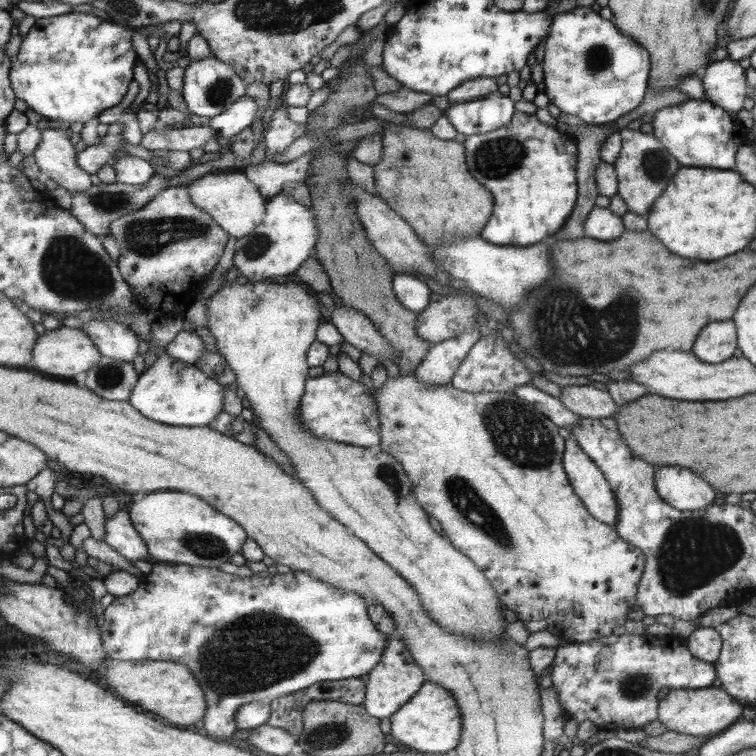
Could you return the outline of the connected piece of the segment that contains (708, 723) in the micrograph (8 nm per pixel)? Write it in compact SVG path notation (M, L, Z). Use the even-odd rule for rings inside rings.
M710 686L700 689L670 689L658 699L658 720L668 729L696 736L719 735L726 726L734 724L740 718L742 706L734 702L732 695L728 696L724 689Z

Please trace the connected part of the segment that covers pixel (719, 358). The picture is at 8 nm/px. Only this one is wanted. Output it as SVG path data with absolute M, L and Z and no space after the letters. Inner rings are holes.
M714 322L702 330L698 346L691 350L702 362L721 363L733 357L737 347L737 334L734 322Z

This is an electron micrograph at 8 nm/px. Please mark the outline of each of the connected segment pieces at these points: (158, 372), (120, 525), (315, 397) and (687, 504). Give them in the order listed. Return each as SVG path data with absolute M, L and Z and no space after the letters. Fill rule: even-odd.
M162 353L146 368L134 386L128 401L146 418L172 426L209 426L225 410L225 388L196 365Z
M118 510L117 514L107 516L103 542L128 560L151 560L149 548L138 535L126 510Z
M340 370L325 373L317 377L309 377L305 383L305 394L302 394L298 419L304 429L308 429L314 437L348 443L354 446L375 447L381 444L381 420L378 418L378 402L360 381L353 380Z
M662 466L658 468L658 494L666 503L680 511L705 510L716 505L714 488L696 472Z

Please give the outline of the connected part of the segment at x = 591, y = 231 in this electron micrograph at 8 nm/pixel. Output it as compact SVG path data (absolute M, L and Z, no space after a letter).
M594 205L584 220L584 232L590 238L598 238L604 242L616 240L624 232L624 224L620 215L606 208Z

